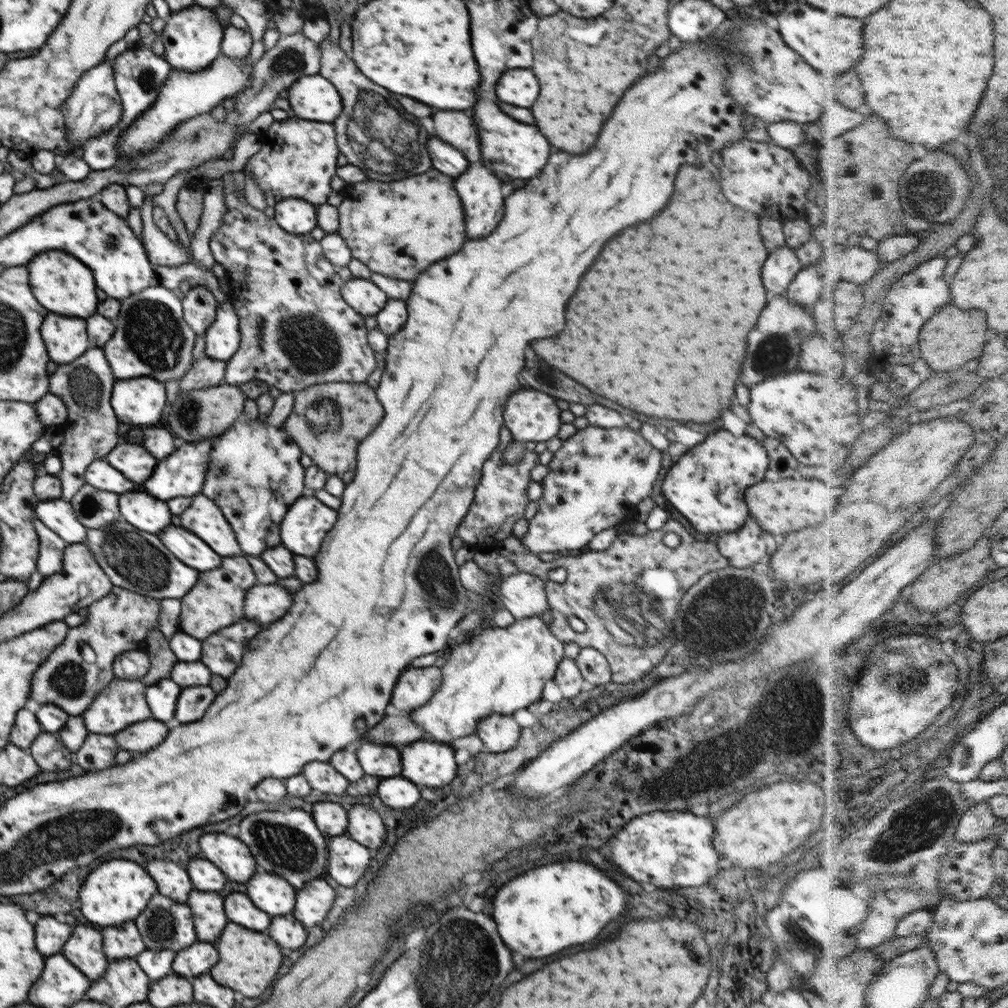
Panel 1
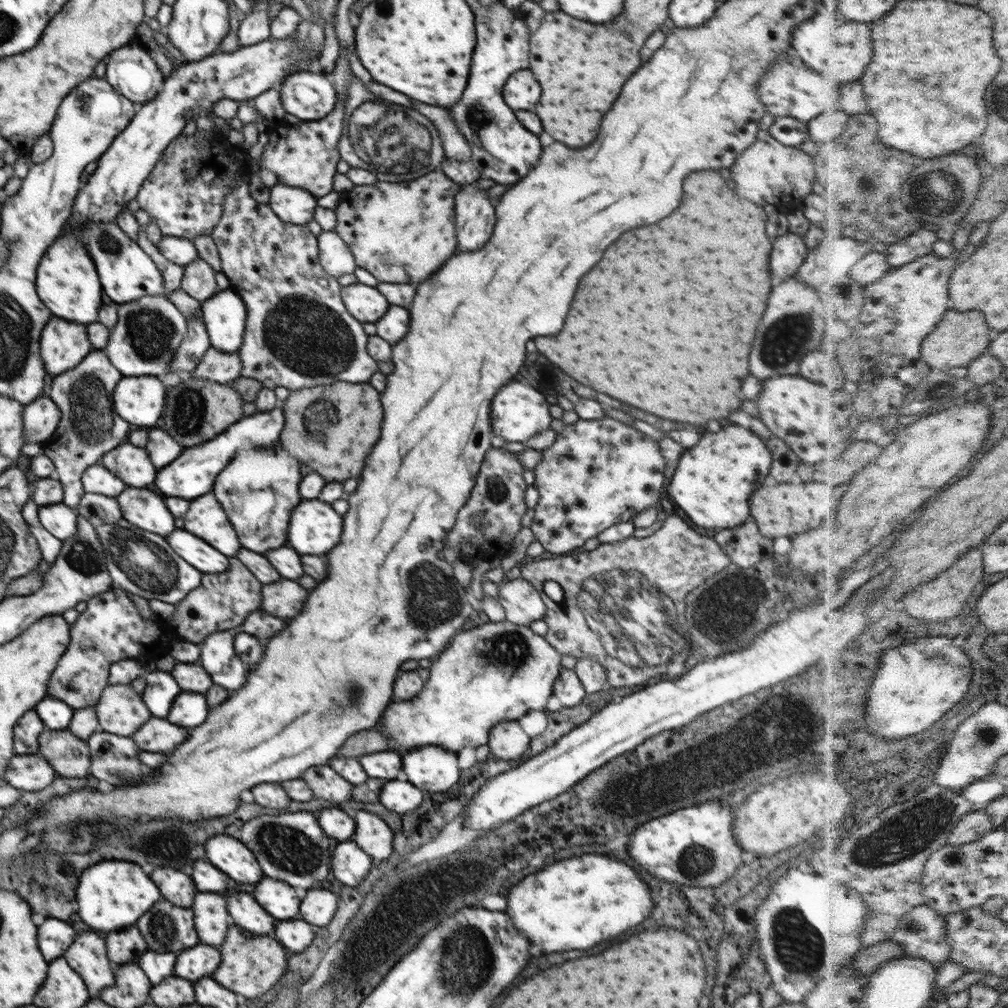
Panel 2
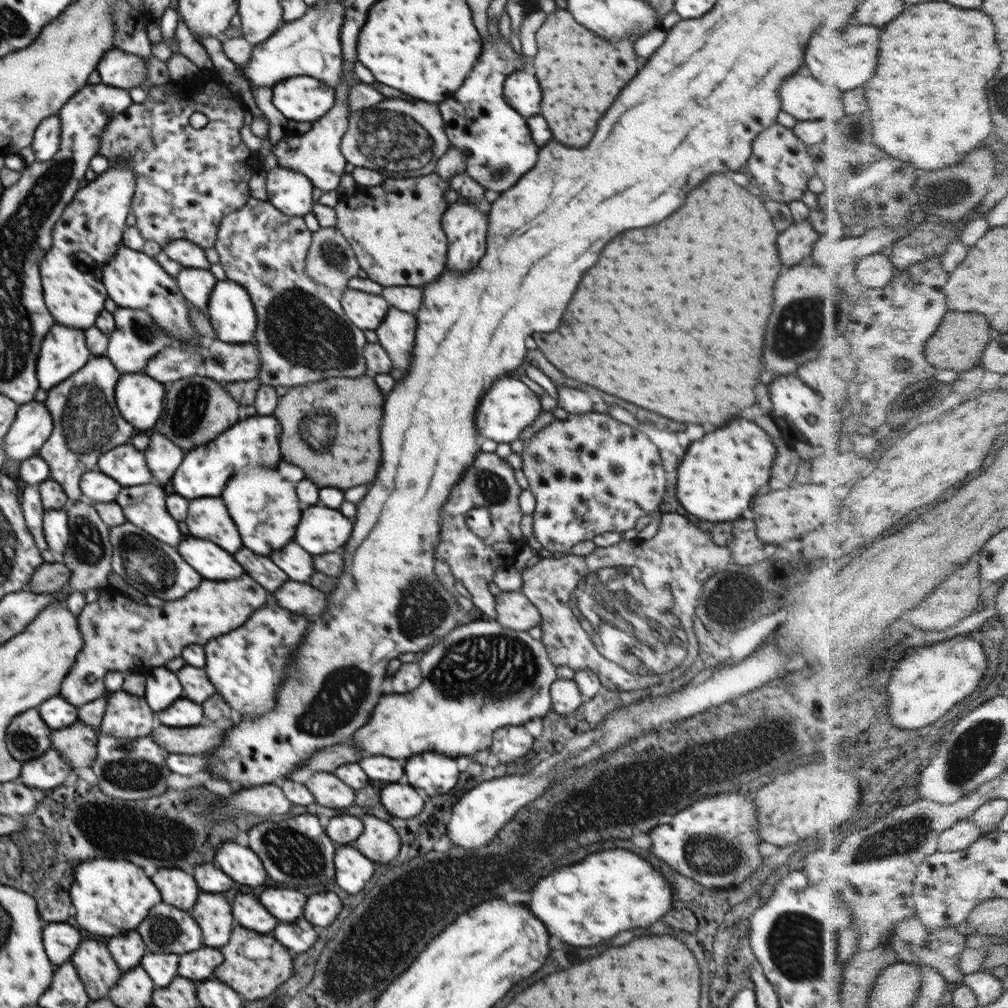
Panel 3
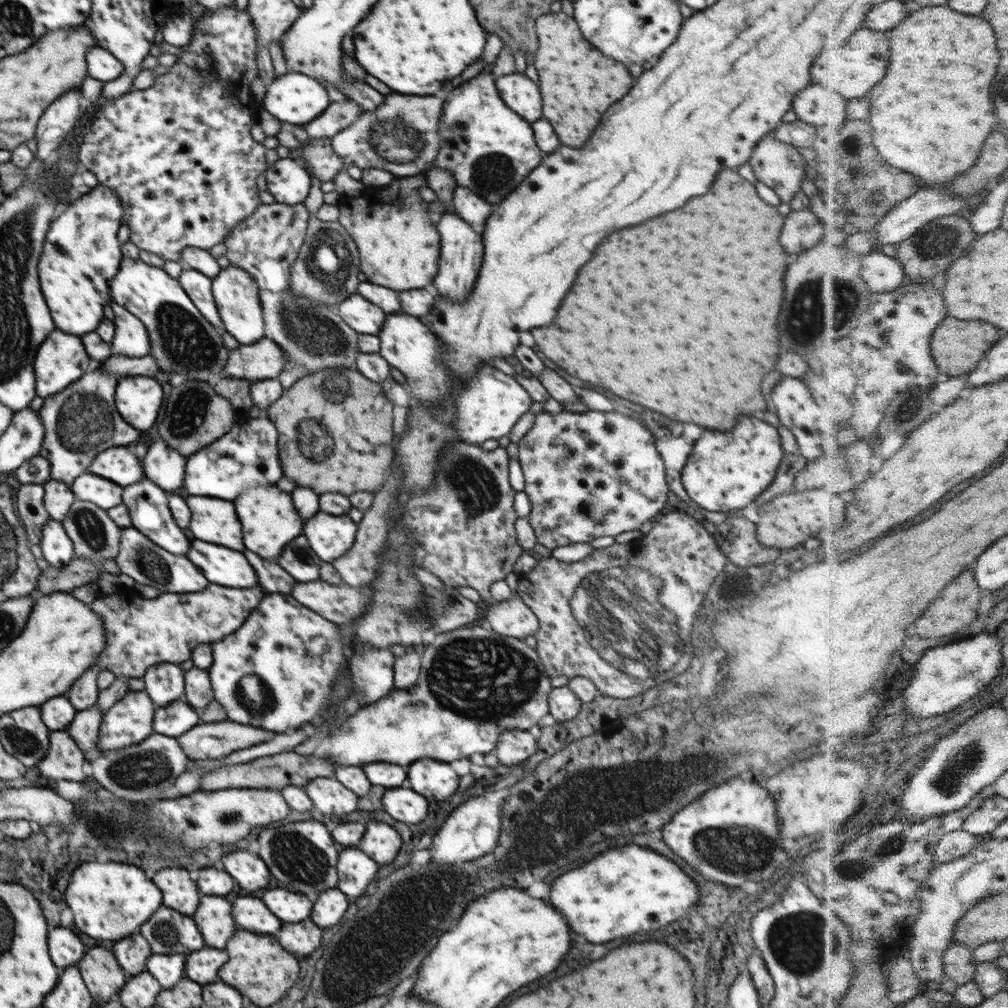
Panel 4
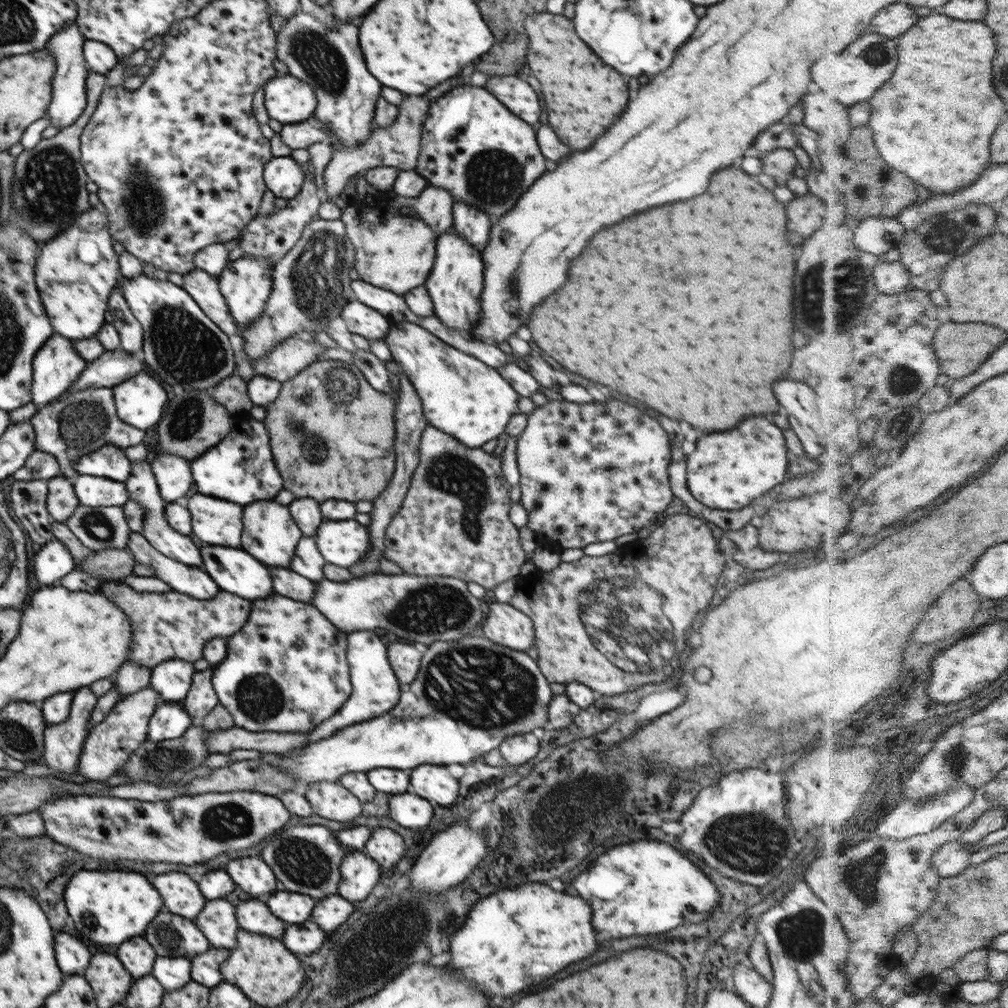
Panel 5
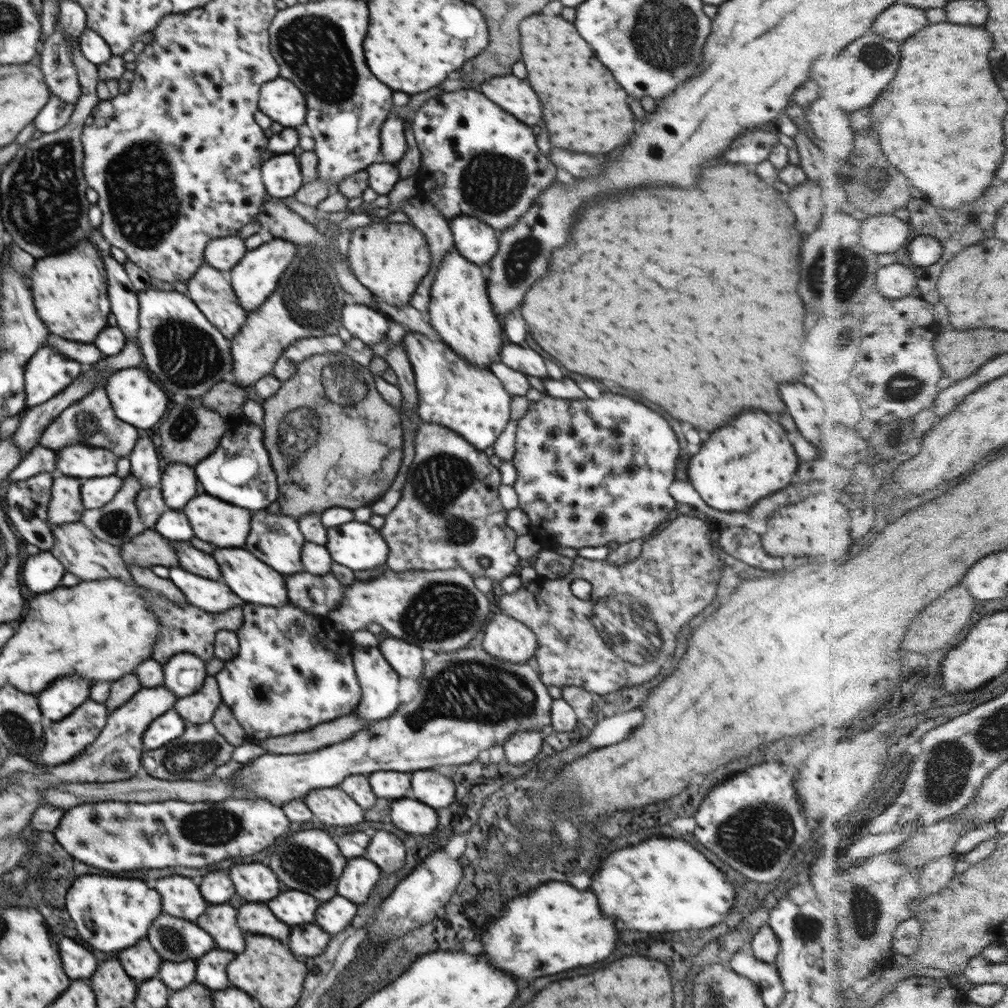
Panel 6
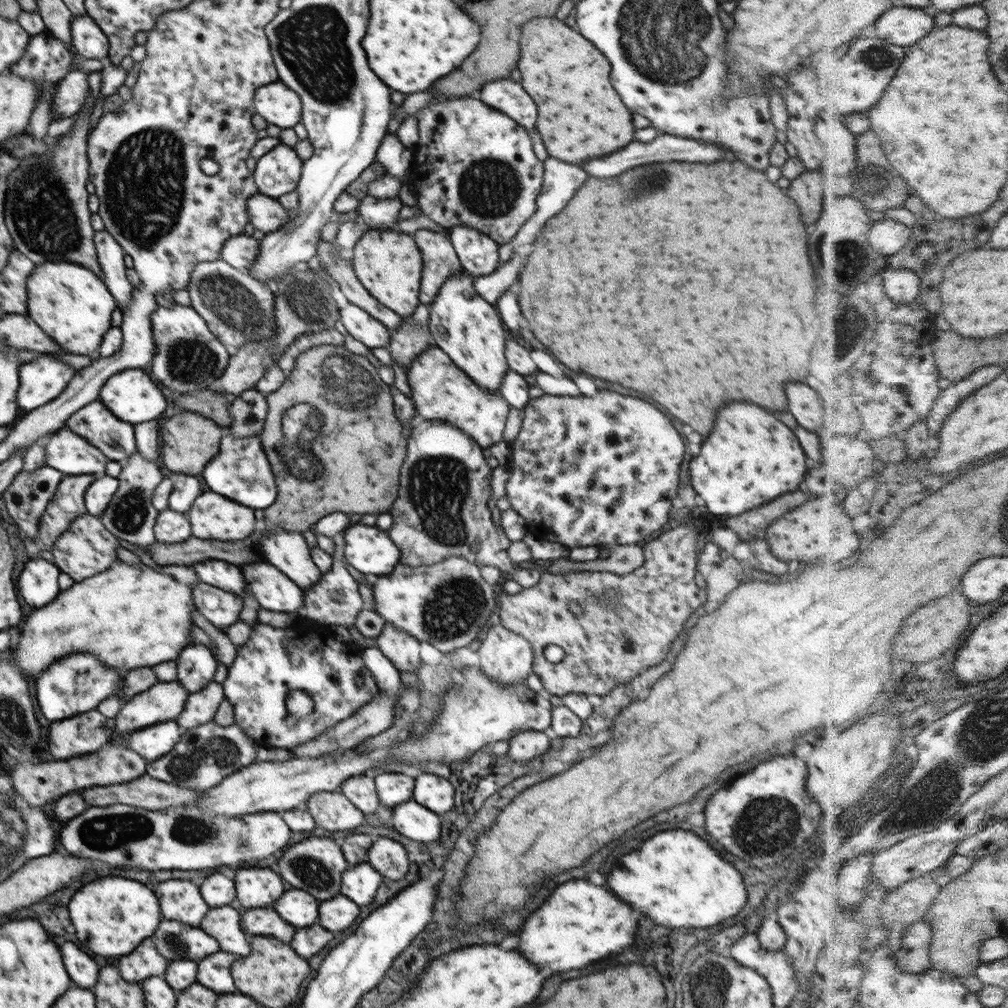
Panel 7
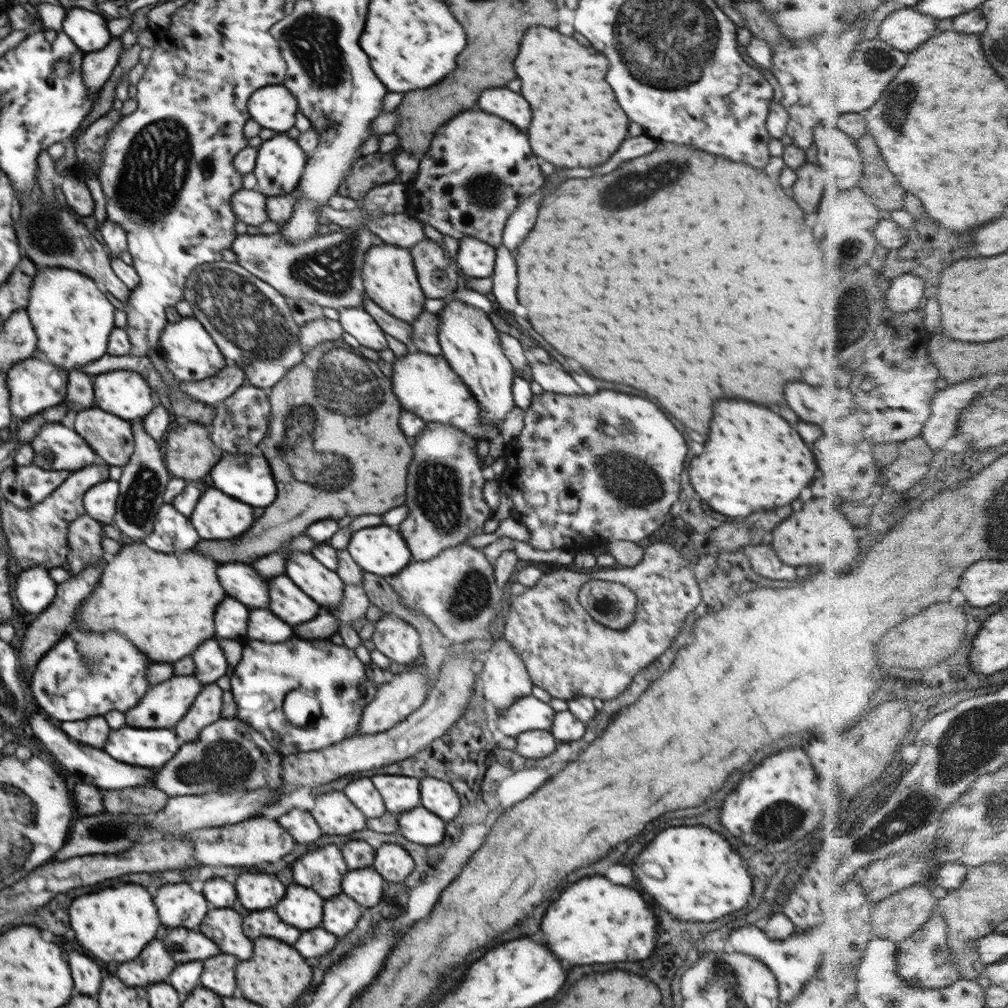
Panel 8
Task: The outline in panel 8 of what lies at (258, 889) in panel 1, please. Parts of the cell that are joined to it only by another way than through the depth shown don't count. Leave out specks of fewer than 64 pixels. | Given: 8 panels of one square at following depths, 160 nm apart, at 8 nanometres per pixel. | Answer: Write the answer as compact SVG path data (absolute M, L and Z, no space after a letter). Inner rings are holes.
M292 884L288 886L282 902L276 906L276 912L286 924L310 930L320 926L323 906L324 900L314 890Z

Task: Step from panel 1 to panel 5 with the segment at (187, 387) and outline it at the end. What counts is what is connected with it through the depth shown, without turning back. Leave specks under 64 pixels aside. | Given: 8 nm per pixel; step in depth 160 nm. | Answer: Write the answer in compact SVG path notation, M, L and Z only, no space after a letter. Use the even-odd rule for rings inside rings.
M292 336L276 344L264 359L252 362L252 367L255 374L283 383L316 362L324 350L316 341Z

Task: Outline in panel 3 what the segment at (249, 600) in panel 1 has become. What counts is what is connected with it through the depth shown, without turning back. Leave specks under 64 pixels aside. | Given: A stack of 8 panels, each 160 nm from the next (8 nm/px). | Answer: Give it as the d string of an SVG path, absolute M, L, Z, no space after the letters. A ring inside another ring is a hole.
M288 579L284 586L272 594L276 602L279 602L280 606L286 610L308 616L311 619L317 618L328 608L328 596L324 592L312 588L309 582L296 582Z

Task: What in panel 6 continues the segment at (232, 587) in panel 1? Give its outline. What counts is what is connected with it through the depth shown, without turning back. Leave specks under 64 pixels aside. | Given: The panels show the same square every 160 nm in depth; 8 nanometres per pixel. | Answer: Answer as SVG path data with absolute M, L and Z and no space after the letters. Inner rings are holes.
M82 521L53 526L53 537L54 544L49 551L68 572L78 576L80 580L100 580L110 577L119 578L129 583L134 581L121 557L119 547L95 537ZM139 586L141 595L147 600L149 609L161 622L161 633L155 642L151 658L164 665L171 656L178 653L190 653L207 662L215 657L214 643L218 631L227 630L236 632L243 621L242 606L233 606L226 612L212 614L197 606L189 604L188 607L180 608L172 601L166 599L160 593ZM88 699L84 705L78 706L66 718L52 722L52 726L45 730L45 747L41 752L42 764L55 767L78 757L87 746L90 746L100 736L100 732L106 727L108 715L105 704Z

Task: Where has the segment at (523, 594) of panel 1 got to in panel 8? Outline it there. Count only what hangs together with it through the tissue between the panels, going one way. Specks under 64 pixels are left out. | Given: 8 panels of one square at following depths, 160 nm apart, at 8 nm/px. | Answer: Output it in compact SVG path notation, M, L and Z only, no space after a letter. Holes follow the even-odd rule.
M503 637L494 641L492 648L485 653L478 676L479 695L487 699L496 710L506 710L520 698L532 695L533 682L524 661Z

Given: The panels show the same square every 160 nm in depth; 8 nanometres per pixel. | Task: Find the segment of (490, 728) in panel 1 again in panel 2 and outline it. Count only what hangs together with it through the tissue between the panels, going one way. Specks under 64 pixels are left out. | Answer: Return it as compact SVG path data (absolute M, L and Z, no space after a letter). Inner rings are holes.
M514 720L500 722L489 730L488 746L491 755L502 760L514 760L520 758L528 744L531 736L520 728L520 724Z

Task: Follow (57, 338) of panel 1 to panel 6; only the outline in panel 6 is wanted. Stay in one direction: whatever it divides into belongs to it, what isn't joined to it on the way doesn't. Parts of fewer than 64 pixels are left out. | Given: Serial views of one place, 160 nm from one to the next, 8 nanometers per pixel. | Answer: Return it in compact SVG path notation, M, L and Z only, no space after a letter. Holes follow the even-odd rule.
M46 345L25 366L26 406L38 406L54 398L79 378L82 369L82 364Z

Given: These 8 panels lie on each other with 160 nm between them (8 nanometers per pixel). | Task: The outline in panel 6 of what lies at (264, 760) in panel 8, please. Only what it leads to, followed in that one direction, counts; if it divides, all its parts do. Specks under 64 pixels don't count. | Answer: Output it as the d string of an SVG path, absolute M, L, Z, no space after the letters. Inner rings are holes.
M212 722L185 727L185 731L174 740L156 750L144 750L140 754L142 773L169 781L200 781L215 778L214 770L232 760L235 746L229 743Z

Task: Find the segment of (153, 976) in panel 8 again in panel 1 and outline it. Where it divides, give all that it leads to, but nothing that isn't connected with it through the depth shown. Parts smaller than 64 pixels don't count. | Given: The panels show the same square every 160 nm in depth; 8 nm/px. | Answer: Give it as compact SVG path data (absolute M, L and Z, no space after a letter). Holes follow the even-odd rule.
M132 922L102 928L102 936L104 936L104 954L108 958L134 958L146 950L140 932Z

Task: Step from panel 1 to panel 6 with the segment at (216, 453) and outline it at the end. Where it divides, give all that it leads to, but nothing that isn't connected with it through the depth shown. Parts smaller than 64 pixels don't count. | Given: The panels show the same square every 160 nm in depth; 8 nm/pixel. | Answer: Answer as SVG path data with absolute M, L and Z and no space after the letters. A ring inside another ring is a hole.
M260 510L258 514L252 516L252 530L250 530L248 542L243 548L252 554L256 554L256 558L260 558L262 562L280 574L288 575L303 571L301 552L305 541L297 519L284 514L268 514L268 512Z

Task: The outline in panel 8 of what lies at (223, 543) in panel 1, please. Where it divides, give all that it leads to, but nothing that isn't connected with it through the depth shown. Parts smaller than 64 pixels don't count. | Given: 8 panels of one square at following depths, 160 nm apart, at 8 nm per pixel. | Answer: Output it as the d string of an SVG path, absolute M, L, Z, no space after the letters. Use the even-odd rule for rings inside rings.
M208 488L192 514L192 524L200 538L234 538L244 534L252 522L252 506L228 498L228 494L222 494L216 488Z

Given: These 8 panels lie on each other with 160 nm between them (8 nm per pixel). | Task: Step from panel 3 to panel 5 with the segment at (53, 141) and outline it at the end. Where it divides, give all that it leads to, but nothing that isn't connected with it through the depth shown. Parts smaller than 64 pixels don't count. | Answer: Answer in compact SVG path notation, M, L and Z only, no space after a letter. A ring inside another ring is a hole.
M76 22L61 26L61 29L53 34L47 42L47 50L55 60L55 69L52 78L51 103L47 114L51 120L51 126L63 129L70 126L82 113L87 105L86 79L90 74L88 64L83 55L85 38Z

